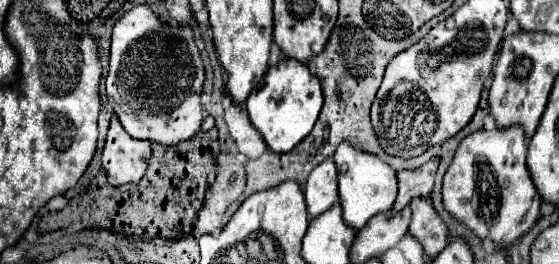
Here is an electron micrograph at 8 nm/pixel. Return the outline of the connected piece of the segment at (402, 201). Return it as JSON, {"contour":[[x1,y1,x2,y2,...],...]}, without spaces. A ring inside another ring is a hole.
{"contour":[[431,160,431,162,415,168,415,170,401,170,401,172,397,172,399,194,397,194,397,200,395,200,393,208,391,208,391,214,395,214,401,208,405,208,413,198,431,194,437,166,439,166,439,162]]}

